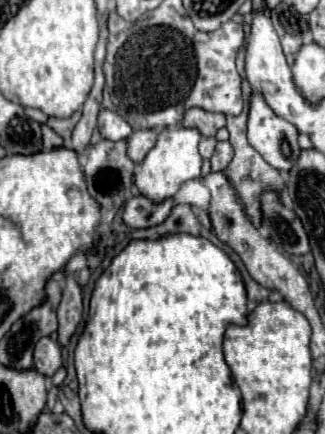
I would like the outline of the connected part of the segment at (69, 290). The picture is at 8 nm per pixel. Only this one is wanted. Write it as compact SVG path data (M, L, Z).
M68 274L58 306L58 344L66 346L82 320L82 292L78 282Z

